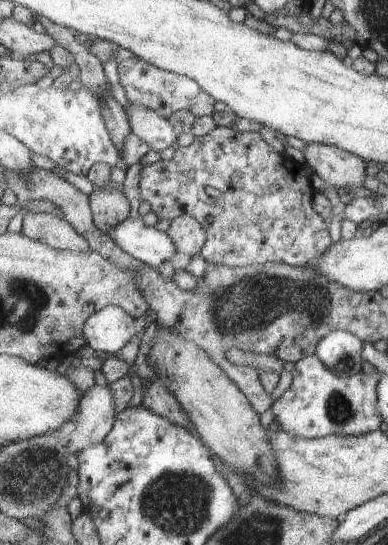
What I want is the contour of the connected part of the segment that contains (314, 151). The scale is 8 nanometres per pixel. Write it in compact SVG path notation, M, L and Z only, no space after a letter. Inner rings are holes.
M308 144L303 150L306 163L318 177L335 188L366 188L366 160L338 146Z

